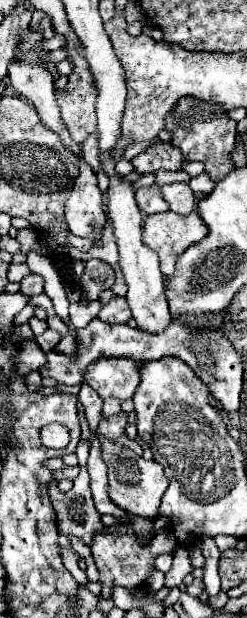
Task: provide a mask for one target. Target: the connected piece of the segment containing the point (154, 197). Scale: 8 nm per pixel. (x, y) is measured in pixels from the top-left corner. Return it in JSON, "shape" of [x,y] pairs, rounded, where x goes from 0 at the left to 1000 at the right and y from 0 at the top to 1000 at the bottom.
{"shape":[[[644,299],[628,303],[571,303],[555,312],[547,312],[547,322],[563,328],[563,338],[595,348],[628,348],[628,345],[660,345],[676,341],[676,328],[660,325],[652,312],[644,312]]]}

